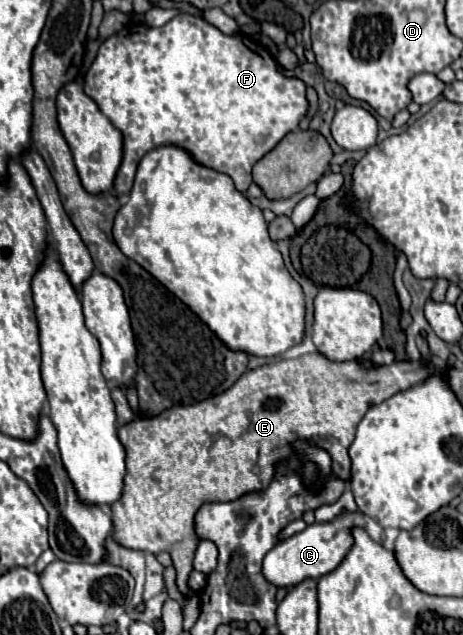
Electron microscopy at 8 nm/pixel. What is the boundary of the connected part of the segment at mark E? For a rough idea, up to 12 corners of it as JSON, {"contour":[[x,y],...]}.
{"contour":[[310,353],[120,427],[114,539],[168,551],[186,595],[204,503],[264,491],[294,441],[348,447],[426,381]]}

